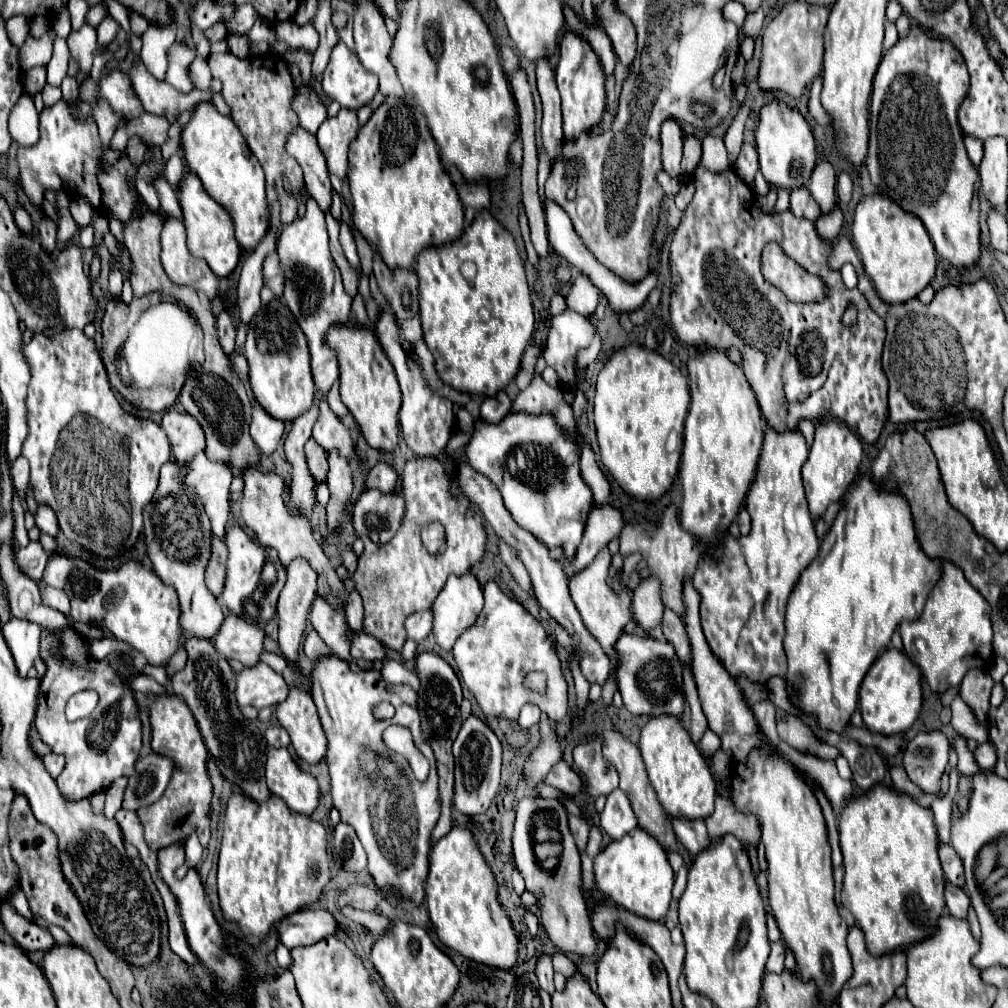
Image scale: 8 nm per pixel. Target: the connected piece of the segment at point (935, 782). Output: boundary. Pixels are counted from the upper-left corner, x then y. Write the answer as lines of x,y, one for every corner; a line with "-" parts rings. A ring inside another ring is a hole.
918,733
902,755
908,779
926,793
940,793
940,777
948,763
948,751
950,743
944,733

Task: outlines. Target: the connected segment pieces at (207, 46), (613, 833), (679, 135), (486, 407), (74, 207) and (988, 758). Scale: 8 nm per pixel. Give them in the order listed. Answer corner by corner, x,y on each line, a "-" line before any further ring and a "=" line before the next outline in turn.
190,21
190,34
192,39
196,45
197,55
208,59
211,53
211,42
206,38
204,33
202,33
199,29
196,29
196,25
192,21
=
614,789
606,795
606,805
600,813
600,825
612,839
620,839
636,827
636,815
622,789
=
666,119
661,125
662,163
664,171
672,177
681,175
682,141
684,131
676,119
=
504,391
496,393
496,397
488,397
482,407
480,407
480,419
488,421
488,423
498,423
500,419
504,419
510,413
510,399
=
84,199
72,203
70,205
70,213
72,213
72,219
76,221
76,225
80,229
86,227
86,225
90,225
90,221
92,221
92,207
=
980,743
976,749
974,749
974,759
976,763
986,769
986,771
992,771
994,763
996,763
996,751
990,743

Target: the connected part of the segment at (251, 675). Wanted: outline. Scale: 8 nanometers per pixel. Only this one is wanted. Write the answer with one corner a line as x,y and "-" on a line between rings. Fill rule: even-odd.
260,663
256,667
244,667
236,675
236,699
240,707
274,707
284,701
288,693
290,689
282,673
276,673
266,663

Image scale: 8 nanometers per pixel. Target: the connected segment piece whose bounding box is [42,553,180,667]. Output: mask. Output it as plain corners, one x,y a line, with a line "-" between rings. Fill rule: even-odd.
54,553
46,565
42,583
62,589
70,597
74,621
96,623
108,629
112,635
138,649
150,665
166,667
180,647
178,595
154,571
148,571
138,561
128,561
114,571
98,571
82,559
-
106,617
110,617
110,625
106,625

